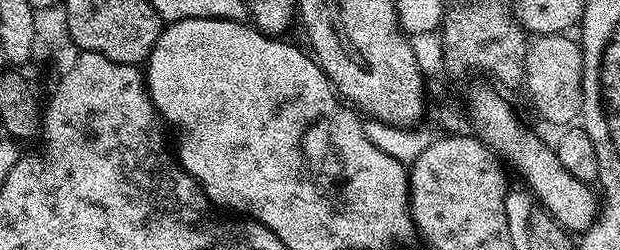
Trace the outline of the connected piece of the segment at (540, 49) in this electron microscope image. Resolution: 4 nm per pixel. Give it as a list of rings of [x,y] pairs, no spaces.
[[[568,33],[542,34],[528,43],[525,51],[524,89],[529,89],[533,106],[556,128],[578,121],[583,100],[583,56],[581,44]]]

